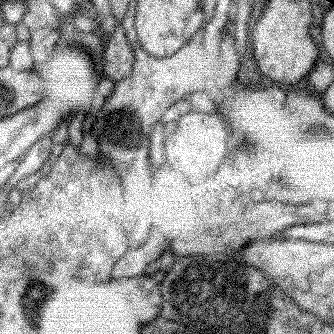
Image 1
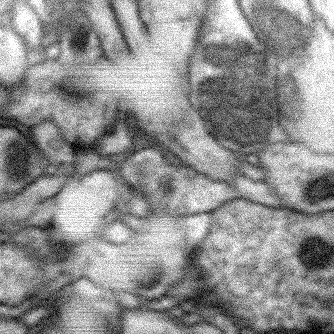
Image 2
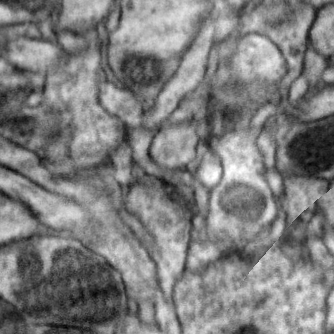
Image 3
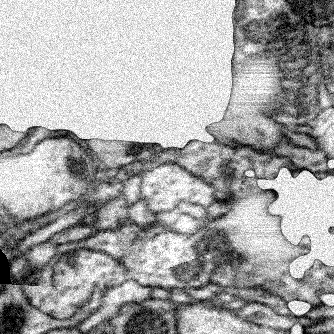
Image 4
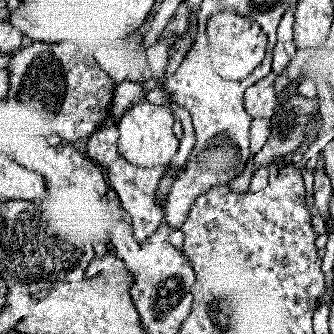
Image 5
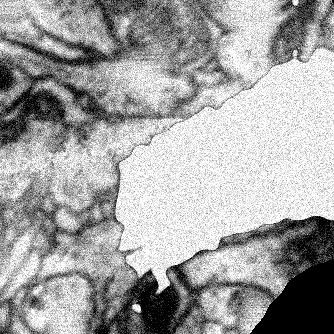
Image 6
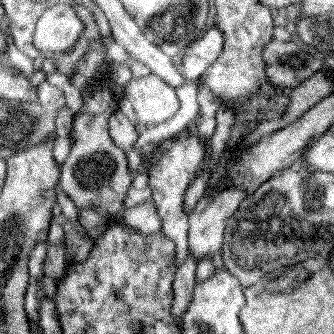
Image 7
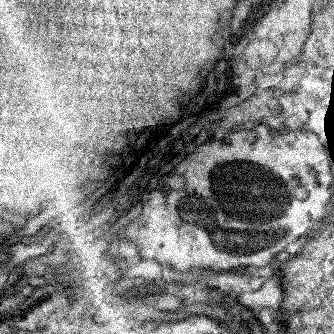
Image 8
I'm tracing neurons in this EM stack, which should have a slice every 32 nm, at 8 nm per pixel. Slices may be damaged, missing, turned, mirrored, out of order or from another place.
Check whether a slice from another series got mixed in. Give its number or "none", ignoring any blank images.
8

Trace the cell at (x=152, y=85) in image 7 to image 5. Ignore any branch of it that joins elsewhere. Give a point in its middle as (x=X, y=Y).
(x=146, y=133)

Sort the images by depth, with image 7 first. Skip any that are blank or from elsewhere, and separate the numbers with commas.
7, 3, 2, 4, 6, 1, 5

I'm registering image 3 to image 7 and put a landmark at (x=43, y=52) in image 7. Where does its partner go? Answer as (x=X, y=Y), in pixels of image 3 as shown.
(x=276, y=80)

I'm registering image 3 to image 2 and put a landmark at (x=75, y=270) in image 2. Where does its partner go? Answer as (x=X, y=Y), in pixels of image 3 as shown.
(x=249, y=132)

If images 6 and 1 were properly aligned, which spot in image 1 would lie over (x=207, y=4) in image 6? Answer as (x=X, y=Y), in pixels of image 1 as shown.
(x=185, y=333)

